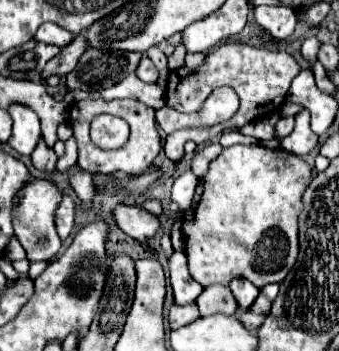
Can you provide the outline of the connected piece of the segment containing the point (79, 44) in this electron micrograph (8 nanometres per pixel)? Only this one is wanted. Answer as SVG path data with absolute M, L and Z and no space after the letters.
M81 33L77 35L67 47L61 49L61 53L57 57L53 57L47 67L43 69L41 77L49 77L49 75L59 75L59 77L65 77L67 73L71 73L79 61L79 57L87 51L87 37Z

